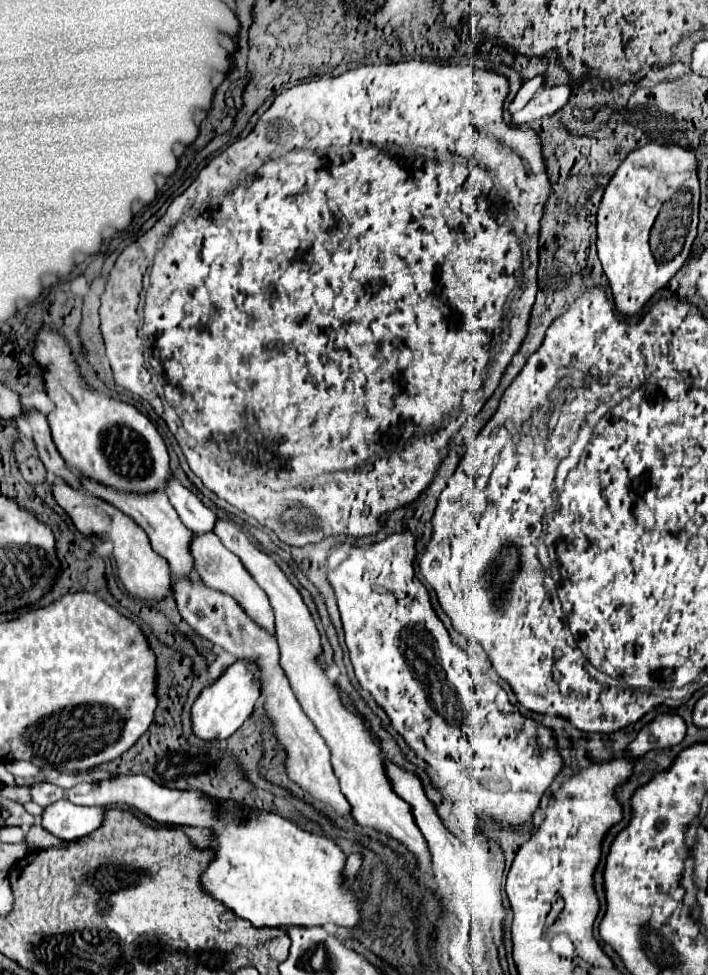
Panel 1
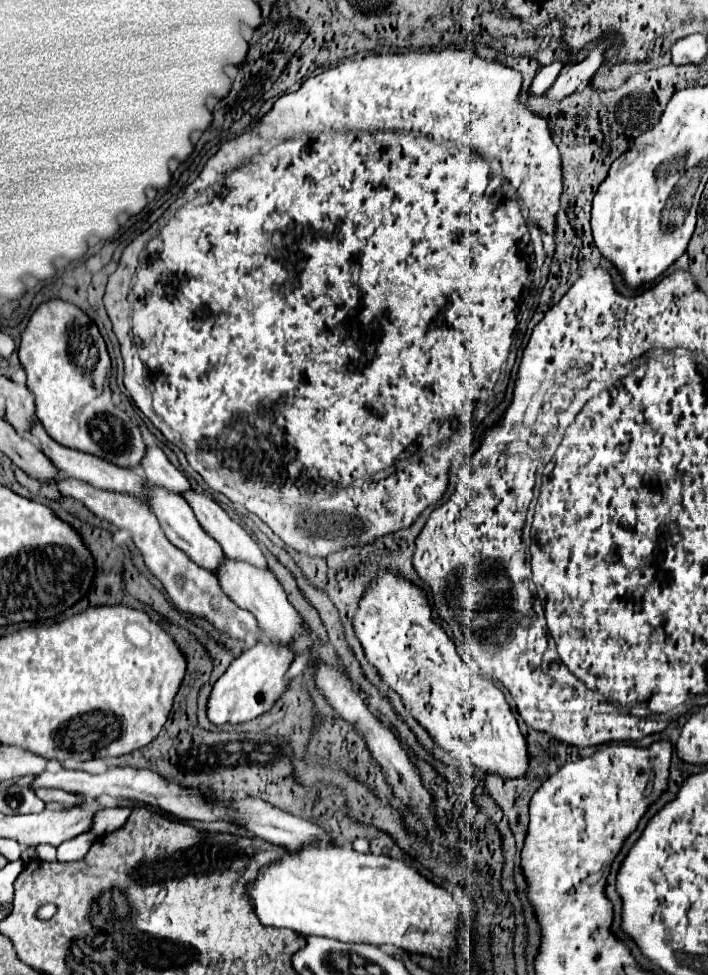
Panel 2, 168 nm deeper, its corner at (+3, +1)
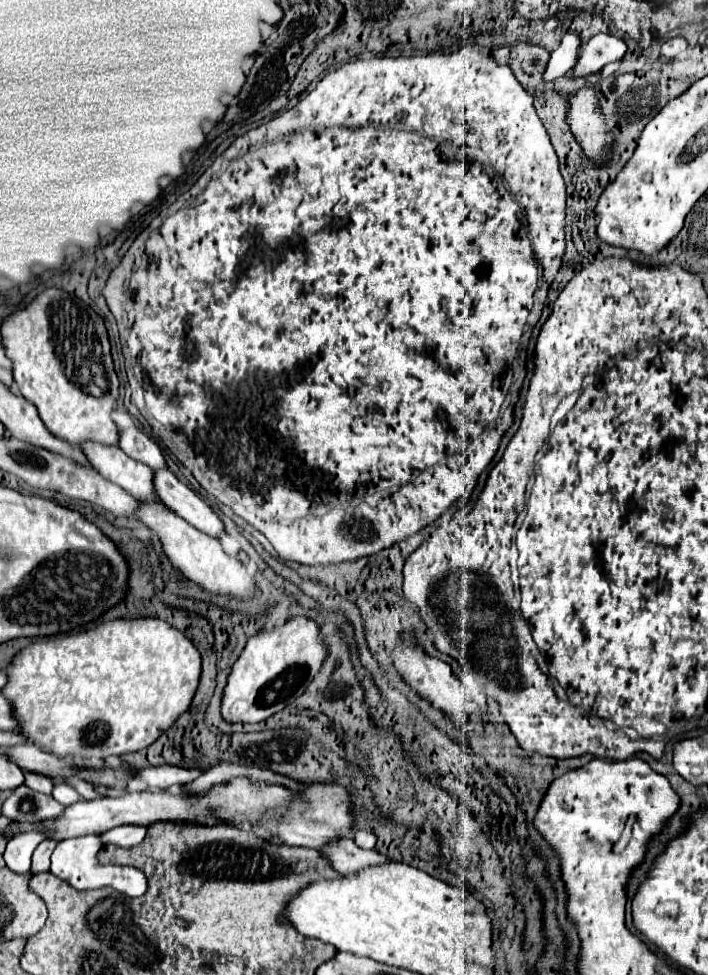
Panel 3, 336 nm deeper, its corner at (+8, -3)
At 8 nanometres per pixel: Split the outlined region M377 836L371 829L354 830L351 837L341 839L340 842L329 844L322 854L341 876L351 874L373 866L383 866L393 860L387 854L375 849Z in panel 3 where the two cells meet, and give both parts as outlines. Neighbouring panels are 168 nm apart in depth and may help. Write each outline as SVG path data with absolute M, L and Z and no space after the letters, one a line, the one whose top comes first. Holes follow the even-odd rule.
M371 829L354 830L351 838L353 838L354 843L356 843L359 848L366 850L375 849L377 844L377 836L375 836L374 831Z
M351 837L329 844L322 854L328 857L331 865L341 876L362 871L367 867L383 866L393 861L387 854L382 854L376 849L359 848Z

